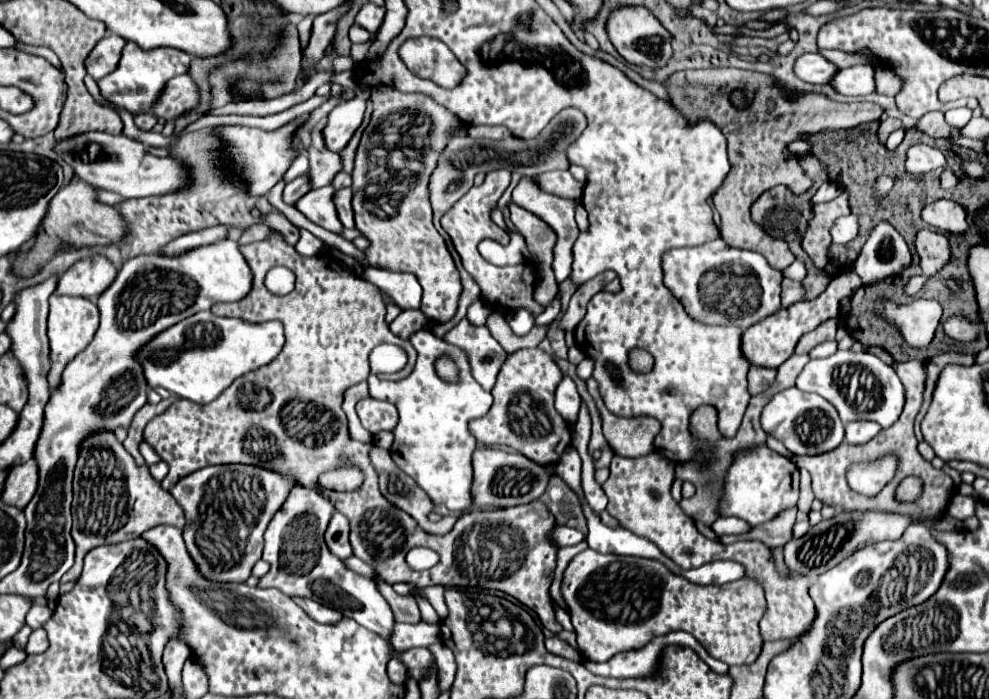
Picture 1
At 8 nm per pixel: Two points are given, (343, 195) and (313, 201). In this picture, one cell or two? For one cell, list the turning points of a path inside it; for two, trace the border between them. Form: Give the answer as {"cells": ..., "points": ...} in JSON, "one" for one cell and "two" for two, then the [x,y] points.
{"cells":"two","points":[[336,190],[335,194],[333,195],[333,203],[335,204],[335,209],[337,210],[339,221],[341,221],[344,227]]}

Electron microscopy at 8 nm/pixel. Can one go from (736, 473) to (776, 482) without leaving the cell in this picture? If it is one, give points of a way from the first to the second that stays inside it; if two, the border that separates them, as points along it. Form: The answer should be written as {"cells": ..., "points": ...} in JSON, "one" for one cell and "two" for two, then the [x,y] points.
{"cells":"one","points":[[764,474]]}

